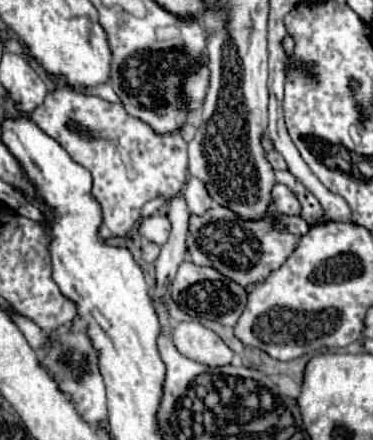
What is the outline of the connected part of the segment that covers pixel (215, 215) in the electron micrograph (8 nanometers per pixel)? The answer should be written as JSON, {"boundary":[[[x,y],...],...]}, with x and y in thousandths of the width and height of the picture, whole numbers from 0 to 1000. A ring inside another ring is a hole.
{"boundary":[[[737,416],[727,434],[721,484],[727,493],[705,498],[646,498],[614,470],[571,466],[550,489],[512,489],[501,525],[501,570],[512,580],[512,598],[534,607],[571,607],[646,652],[705,643],[775,589],[802,552],[802,534],[764,525],[759,493],[807,489],[807,461],[775,425]]]}

